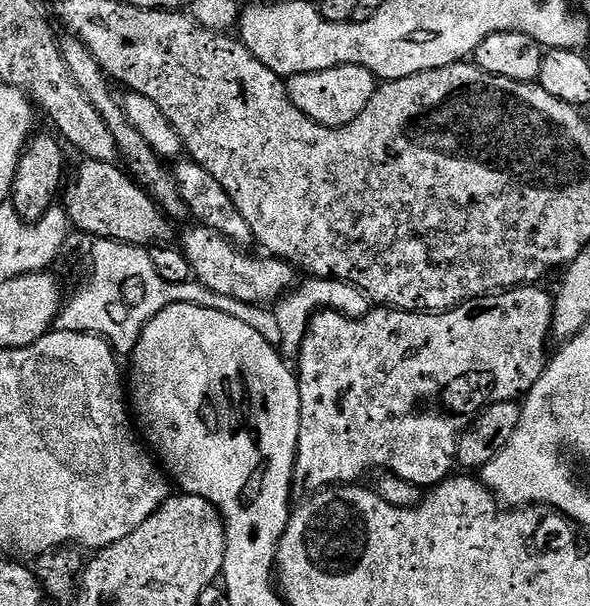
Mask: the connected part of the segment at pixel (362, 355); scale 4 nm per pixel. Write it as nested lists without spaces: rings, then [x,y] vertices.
[[[539,285],[512,287],[506,291],[483,295],[480,299],[466,300],[458,307],[451,308],[450,311],[438,313],[372,309],[359,319],[350,319],[337,314],[336,311],[315,312],[307,322],[307,332],[303,335],[303,344],[299,349],[297,360],[301,409],[299,410],[299,436],[295,450],[294,490],[314,493],[323,490],[324,487],[355,485],[362,480],[359,478],[366,471],[375,471],[378,467],[381,469],[380,472],[393,475],[401,481],[409,481],[424,489],[433,488],[448,478],[452,474],[451,467],[456,466],[455,445],[459,442],[459,435],[463,432],[463,428],[468,426],[469,420],[479,412],[492,407],[494,403],[509,403],[526,396],[549,362],[547,339],[549,340],[553,299],[541,288],[542,286]]]

